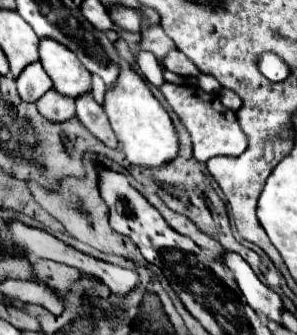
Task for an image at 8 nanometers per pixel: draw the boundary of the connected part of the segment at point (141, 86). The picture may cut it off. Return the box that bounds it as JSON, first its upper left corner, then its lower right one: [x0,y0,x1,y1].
[104,67,180,169]

